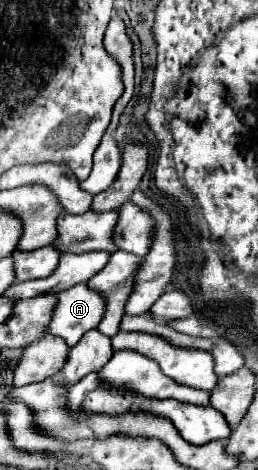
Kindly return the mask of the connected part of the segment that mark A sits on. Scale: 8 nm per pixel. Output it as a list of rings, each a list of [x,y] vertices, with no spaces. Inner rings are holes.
[[[85,282],[63,290],[57,294],[57,298],[59,302],[47,332],[61,336],[69,348],[73,348],[87,330],[99,326],[107,300],[101,292],[91,290]]]

